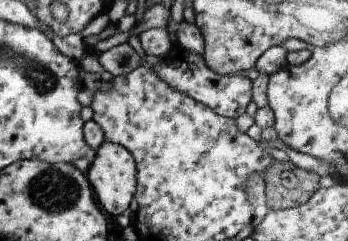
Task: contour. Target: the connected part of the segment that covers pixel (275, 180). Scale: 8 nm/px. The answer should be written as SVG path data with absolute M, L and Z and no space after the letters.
M274 160L263 173L267 206L273 211L301 206L319 188L319 177L291 161Z

